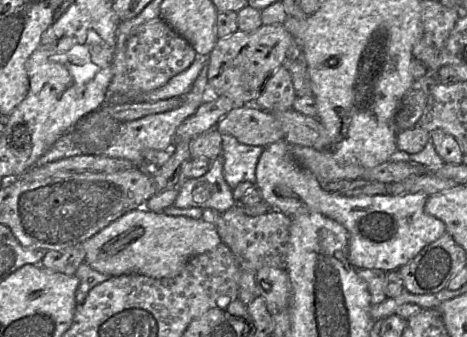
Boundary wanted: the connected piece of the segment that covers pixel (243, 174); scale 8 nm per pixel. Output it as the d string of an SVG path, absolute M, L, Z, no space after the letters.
M223 135L221 144L223 177L230 188L244 181L255 184L257 163L266 147L243 144L231 135Z

